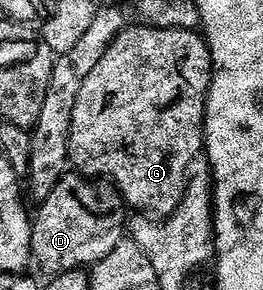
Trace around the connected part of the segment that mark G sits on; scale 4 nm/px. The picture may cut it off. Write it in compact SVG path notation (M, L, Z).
M145 24L127 25L115 38L112 44L96 60L96 68L84 76L84 84L80 84L80 93L76 96L76 104L72 108L72 124L70 125L70 156L75 171L87 176L101 176L111 180L118 187L118 193L127 207L135 206L138 212L155 212L157 215L170 214L180 200L183 199L182 185L186 182L186 169L194 162L194 157L201 155L204 150L202 137L202 123L206 120L206 93L210 87L210 49L206 46L206 39L197 29L164 28Z

